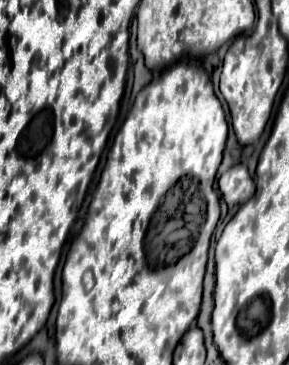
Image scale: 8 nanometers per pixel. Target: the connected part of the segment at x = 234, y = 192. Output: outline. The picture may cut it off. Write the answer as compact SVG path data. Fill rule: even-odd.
M235 164L219 178L219 190L223 194L223 200L229 208L247 202L255 194L255 182L247 172L245 164Z

